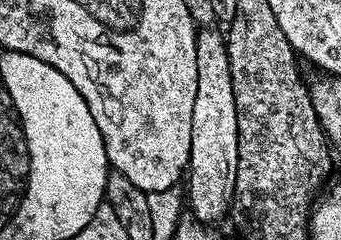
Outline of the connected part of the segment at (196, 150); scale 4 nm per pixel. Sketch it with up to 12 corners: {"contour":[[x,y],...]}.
{"contour":[[223,33],[196,36],[191,217],[229,217],[238,112]]}

